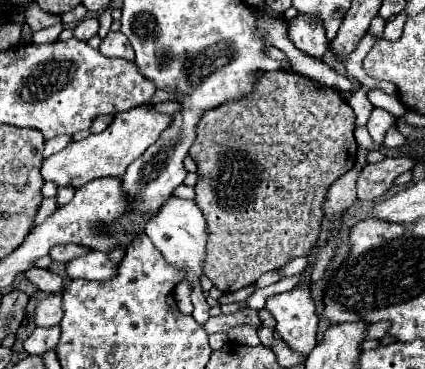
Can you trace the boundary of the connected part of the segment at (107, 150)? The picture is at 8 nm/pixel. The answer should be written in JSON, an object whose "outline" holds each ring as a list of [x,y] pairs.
{"outline":[[[141,105],[137,109],[123,111],[115,115],[115,123],[111,123],[103,133],[89,135],[83,141],[75,141],[63,151],[43,159],[41,175],[45,181],[53,181],[57,187],[73,187],[79,189],[85,183],[101,177],[121,177],[133,159],[141,157],[141,153],[159,139],[161,131],[169,127],[173,115],[163,115],[151,109],[151,105]]]}

